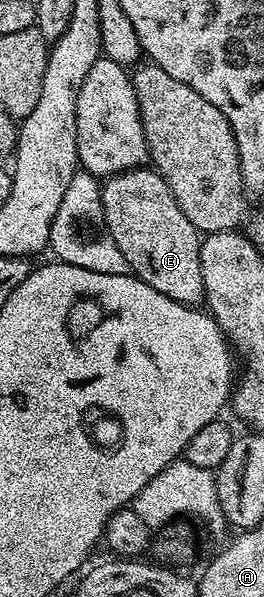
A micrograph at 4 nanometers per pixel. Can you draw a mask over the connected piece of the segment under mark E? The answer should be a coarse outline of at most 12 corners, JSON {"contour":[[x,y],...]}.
{"contour":[[154,167],[102,181],[131,272],[204,303],[201,233]]}

